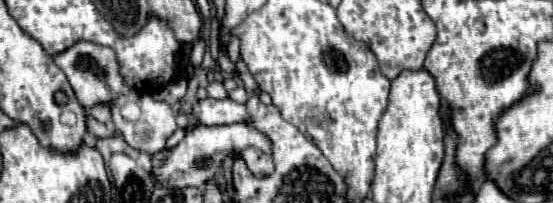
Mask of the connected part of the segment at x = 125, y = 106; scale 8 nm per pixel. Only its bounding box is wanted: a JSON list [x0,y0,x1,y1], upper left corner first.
[54,41,176,155]

